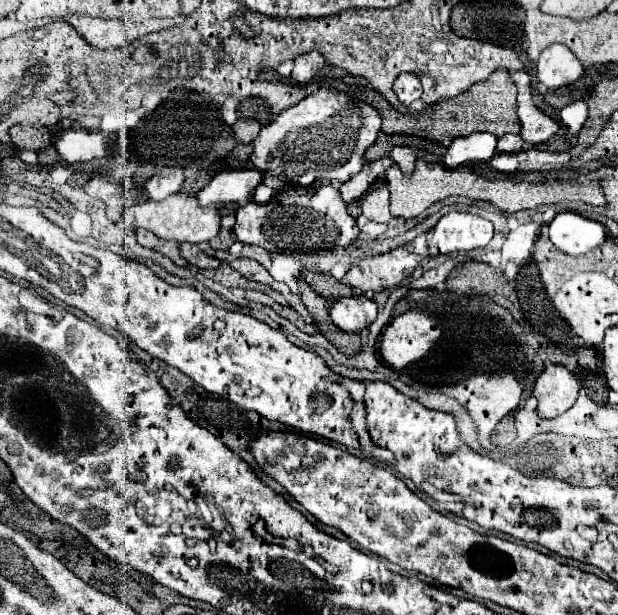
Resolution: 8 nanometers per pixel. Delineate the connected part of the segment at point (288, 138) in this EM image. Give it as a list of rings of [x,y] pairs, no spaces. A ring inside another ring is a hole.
[[[322,86],[296,106],[282,110],[272,124],[260,130],[250,162],[264,172],[262,182],[274,190],[314,186],[328,180],[346,182],[350,174],[362,168],[364,150],[376,140],[380,122],[382,118],[374,106]]]

